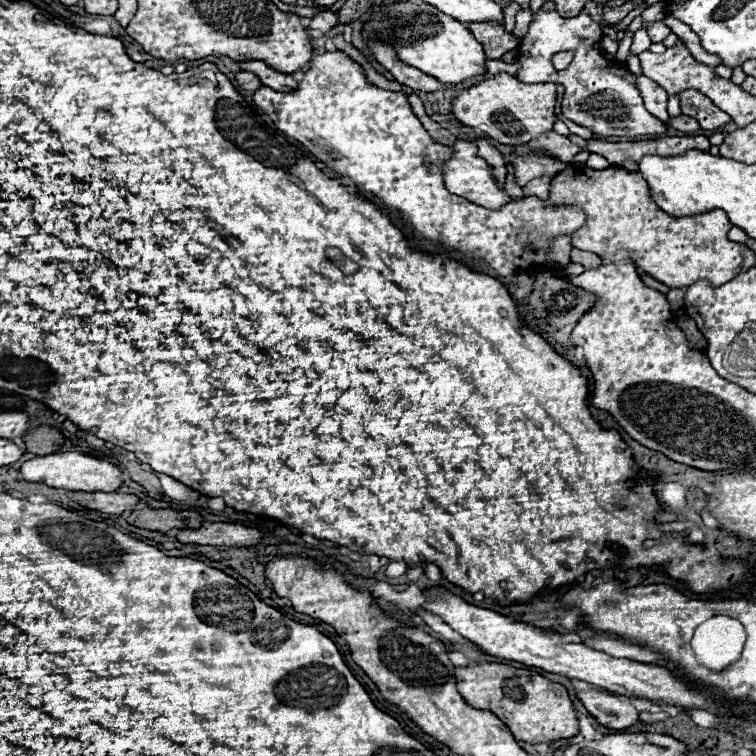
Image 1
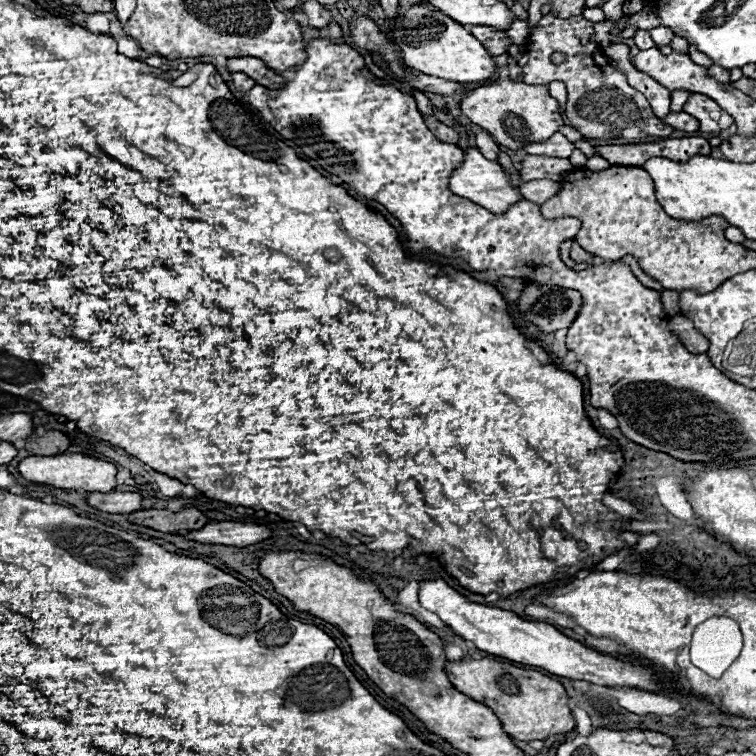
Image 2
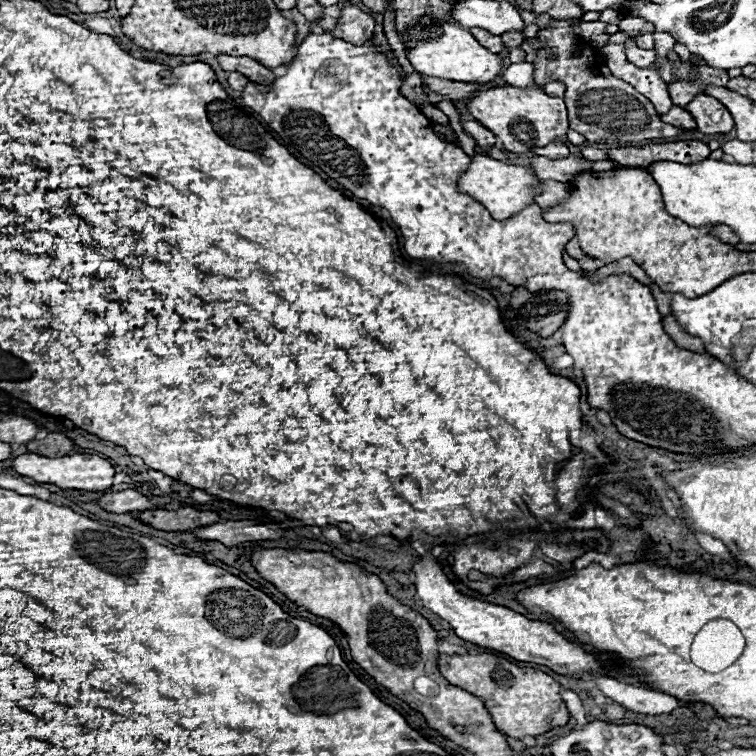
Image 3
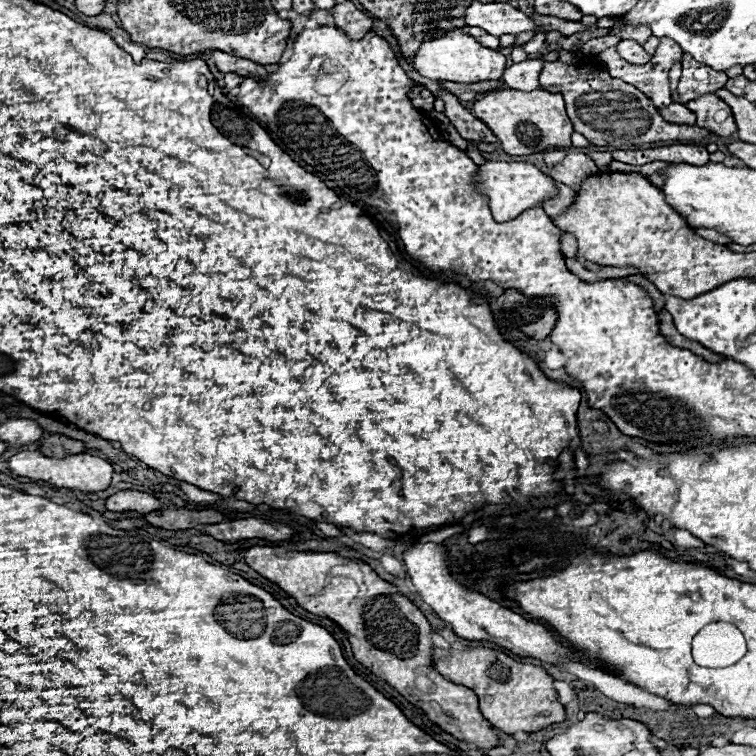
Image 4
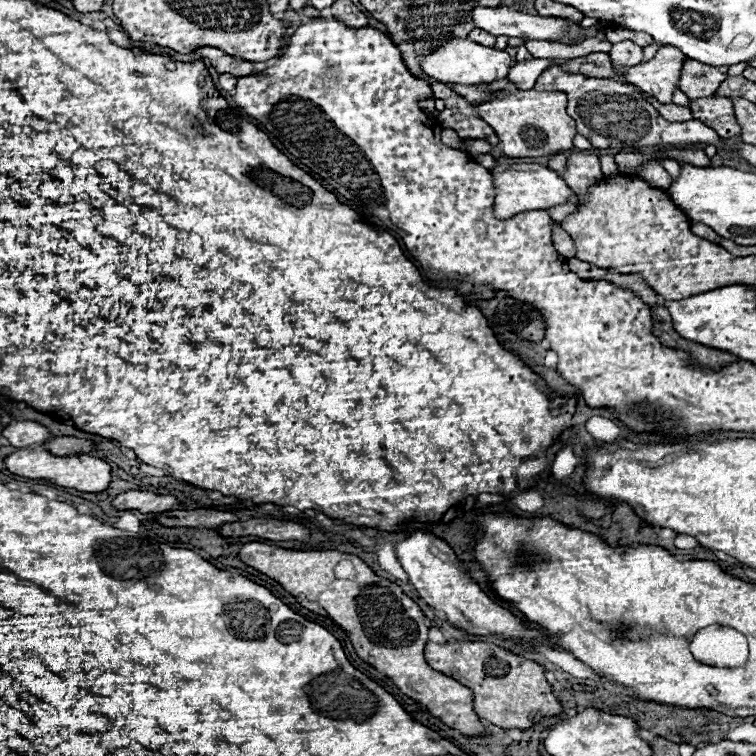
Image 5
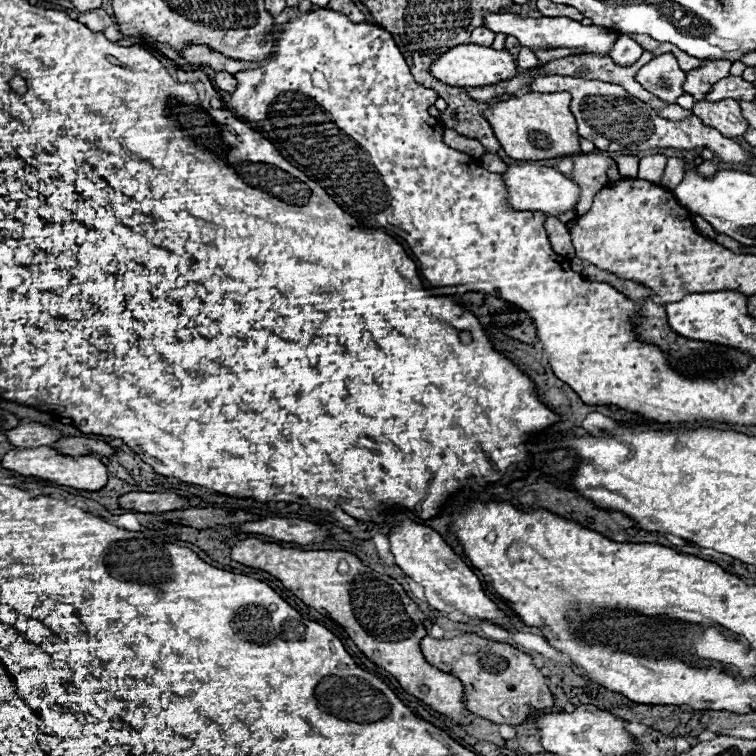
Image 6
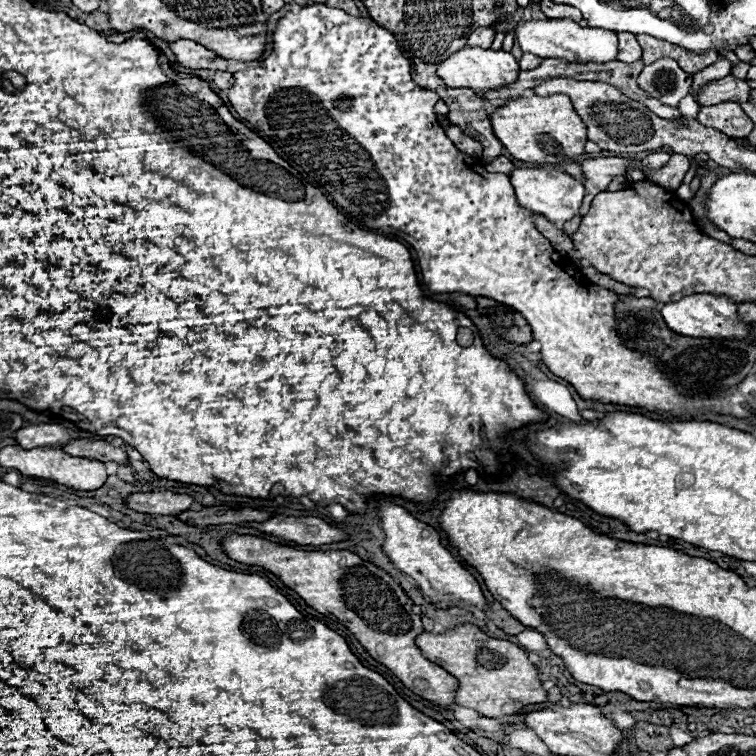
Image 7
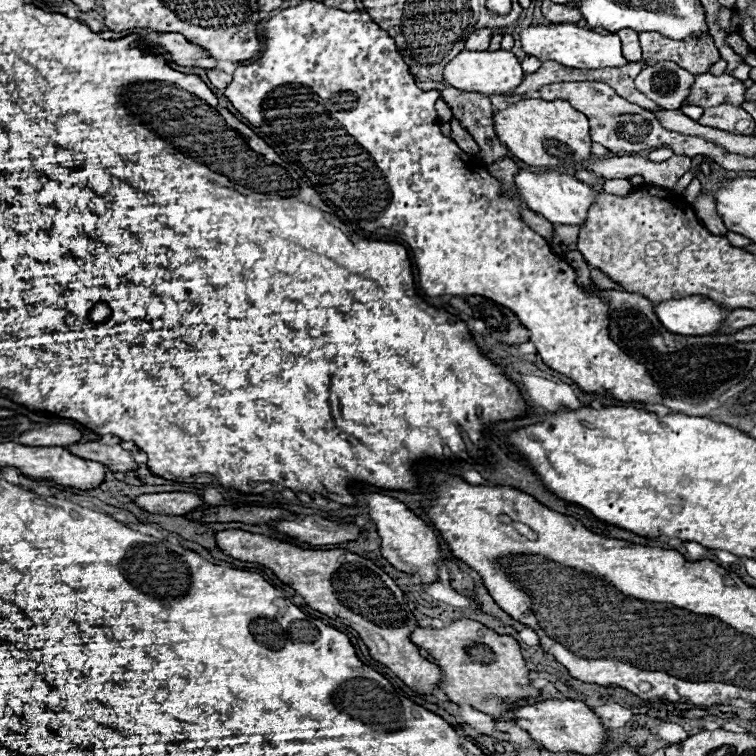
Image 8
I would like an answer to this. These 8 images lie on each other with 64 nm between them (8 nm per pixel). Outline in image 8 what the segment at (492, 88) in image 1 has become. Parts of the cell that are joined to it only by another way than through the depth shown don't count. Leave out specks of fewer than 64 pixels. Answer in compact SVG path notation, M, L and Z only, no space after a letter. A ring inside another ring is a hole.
M520 100L494 116L496 132L502 144L530 166L564 166L578 168L592 156L592 138L588 118L574 110L566 100Z

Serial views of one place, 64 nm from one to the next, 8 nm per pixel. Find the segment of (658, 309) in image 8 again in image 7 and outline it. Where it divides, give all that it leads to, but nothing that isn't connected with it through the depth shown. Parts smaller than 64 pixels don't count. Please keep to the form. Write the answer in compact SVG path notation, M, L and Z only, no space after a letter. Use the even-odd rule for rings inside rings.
M692 294L678 302L666 302L662 306L662 318L666 326L682 336L694 336L694 338L746 338L750 332L748 324L742 324L738 314L738 304L734 304L730 298L724 296L712 296L712 294Z

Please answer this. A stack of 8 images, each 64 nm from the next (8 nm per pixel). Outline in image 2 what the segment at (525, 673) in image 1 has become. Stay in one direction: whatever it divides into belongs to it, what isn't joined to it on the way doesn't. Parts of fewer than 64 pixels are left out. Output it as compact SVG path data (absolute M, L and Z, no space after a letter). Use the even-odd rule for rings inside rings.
M466 658L456 662L446 660L446 674L462 694L486 704L498 716L504 732L514 740L544 740L546 736L570 732L574 728L564 686L536 670L522 670L492 658Z

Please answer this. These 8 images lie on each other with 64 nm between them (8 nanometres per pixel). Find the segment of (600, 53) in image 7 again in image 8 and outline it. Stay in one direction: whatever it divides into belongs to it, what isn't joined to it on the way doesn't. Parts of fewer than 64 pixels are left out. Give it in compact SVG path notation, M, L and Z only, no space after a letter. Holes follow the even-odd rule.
M540 24L522 30L522 48L526 54L538 60L554 60L568 68L620 68L630 64L622 56L620 38L614 34L598 34L590 28L578 28L576 24Z

